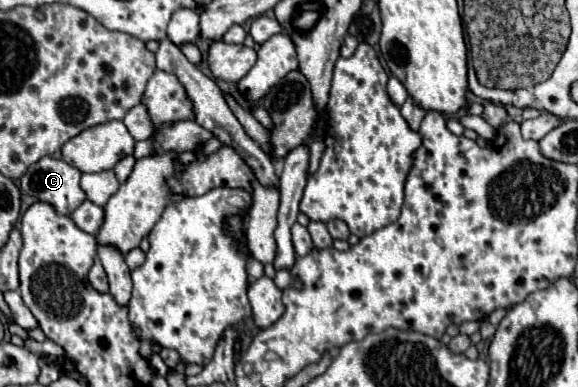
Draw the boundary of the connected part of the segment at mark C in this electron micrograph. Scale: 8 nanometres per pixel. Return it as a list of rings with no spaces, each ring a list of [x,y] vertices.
[[[44,156],[26,170],[26,174],[20,178],[20,188],[22,188],[22,192],[54,206],[54,210],[58,214],[70,216],[86,200],[86,192],[80,188],[80,176],[82,176],[82,172],[76,170],[74,166],[70,166],[68,162],[54,160],[52,156]]]

